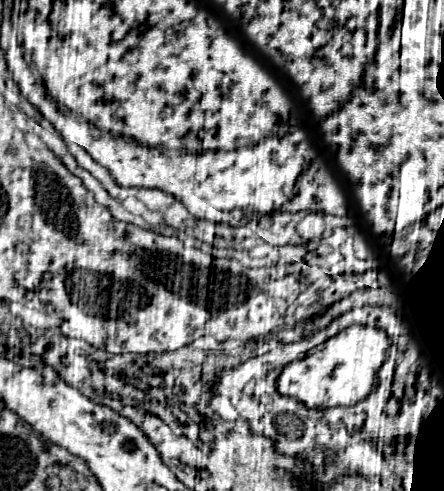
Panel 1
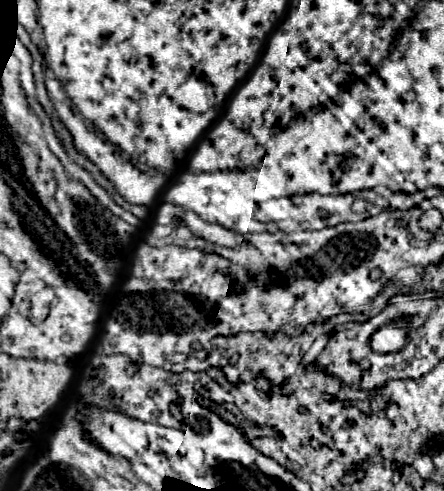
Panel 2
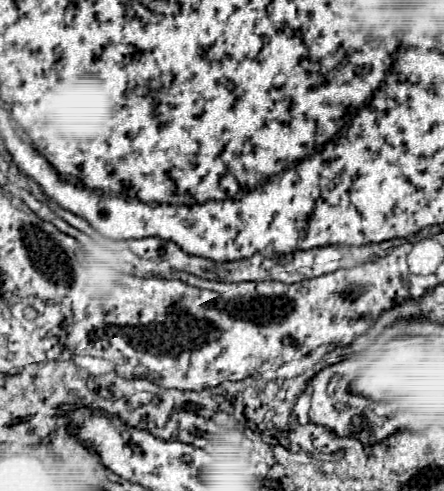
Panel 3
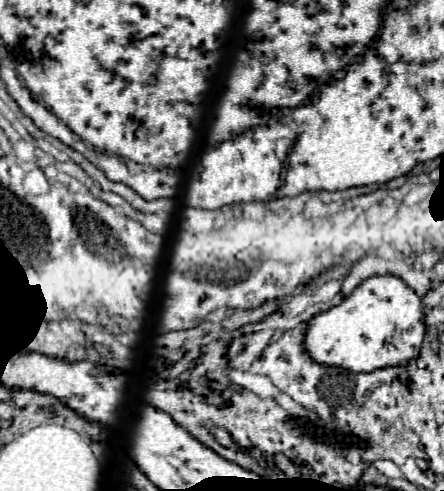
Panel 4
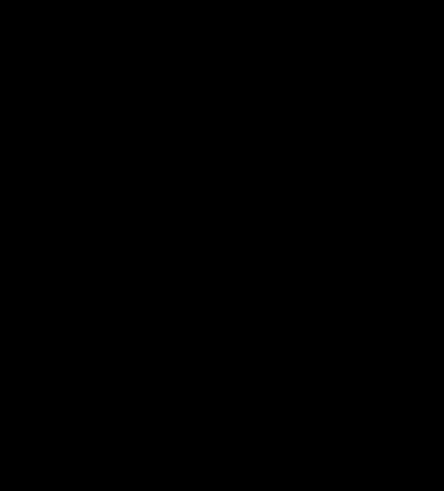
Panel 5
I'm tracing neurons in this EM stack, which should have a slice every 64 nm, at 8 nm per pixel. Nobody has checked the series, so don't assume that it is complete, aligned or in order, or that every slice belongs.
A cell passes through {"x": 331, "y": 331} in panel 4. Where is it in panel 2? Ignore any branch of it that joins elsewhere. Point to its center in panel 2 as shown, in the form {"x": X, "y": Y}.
{"x": 393, "y": 337}

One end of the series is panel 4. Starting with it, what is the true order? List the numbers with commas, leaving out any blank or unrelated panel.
4, 1, 3, 2

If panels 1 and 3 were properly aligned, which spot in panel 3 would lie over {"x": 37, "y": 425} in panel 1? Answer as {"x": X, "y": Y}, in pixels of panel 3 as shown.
{"x": 117, "y": 470}

